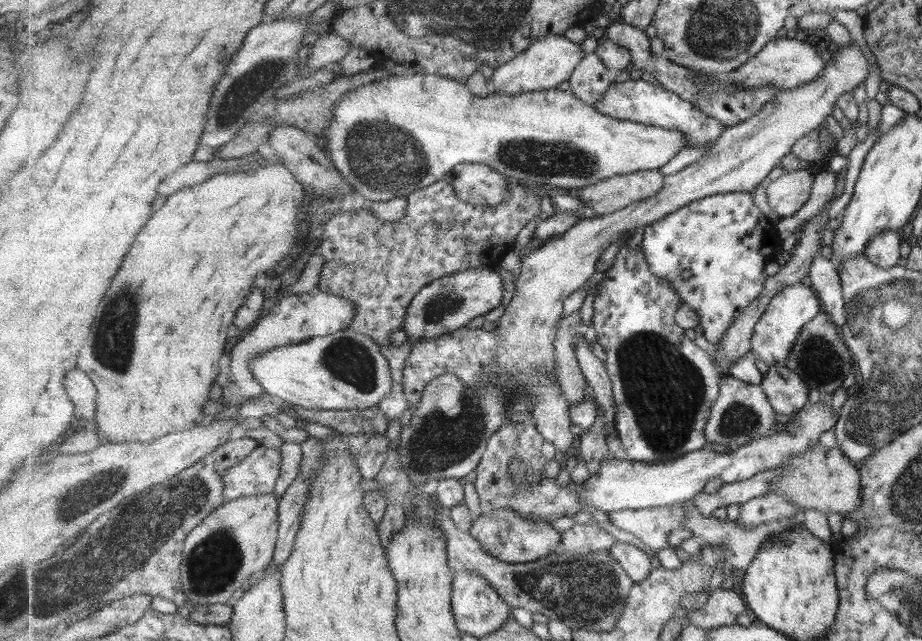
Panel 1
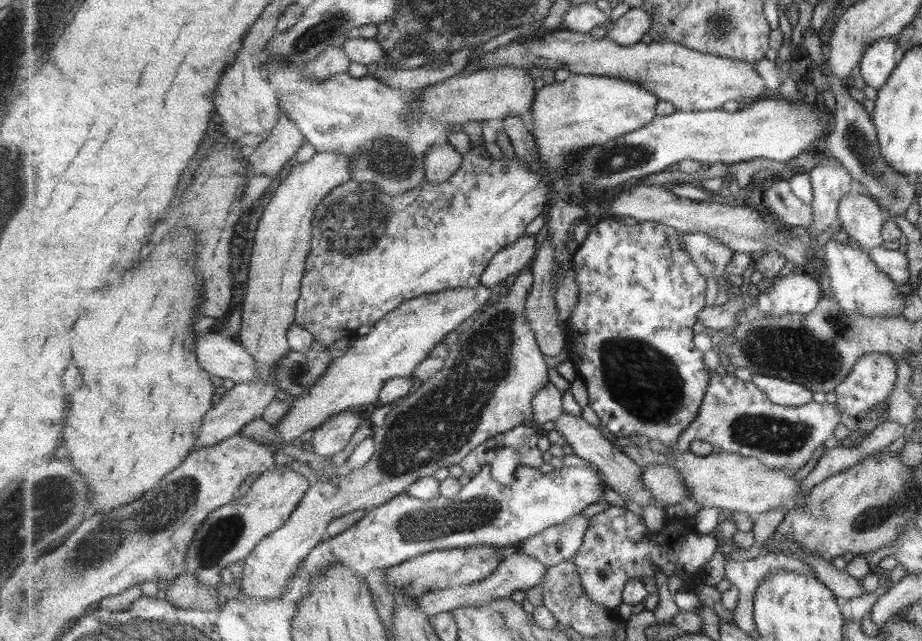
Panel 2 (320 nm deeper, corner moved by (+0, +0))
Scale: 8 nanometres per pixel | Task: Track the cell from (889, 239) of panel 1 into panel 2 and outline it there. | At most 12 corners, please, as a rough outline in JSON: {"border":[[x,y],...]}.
{"border":[[853,190],[838,224],[867,250],[881,247],[882,210]]}

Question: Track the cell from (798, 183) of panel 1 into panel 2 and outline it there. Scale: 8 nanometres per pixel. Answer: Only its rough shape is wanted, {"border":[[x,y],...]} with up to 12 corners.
{"border":[[783,176],[765,192],[765,208],[785,228],[806,230],[814,221]]}

